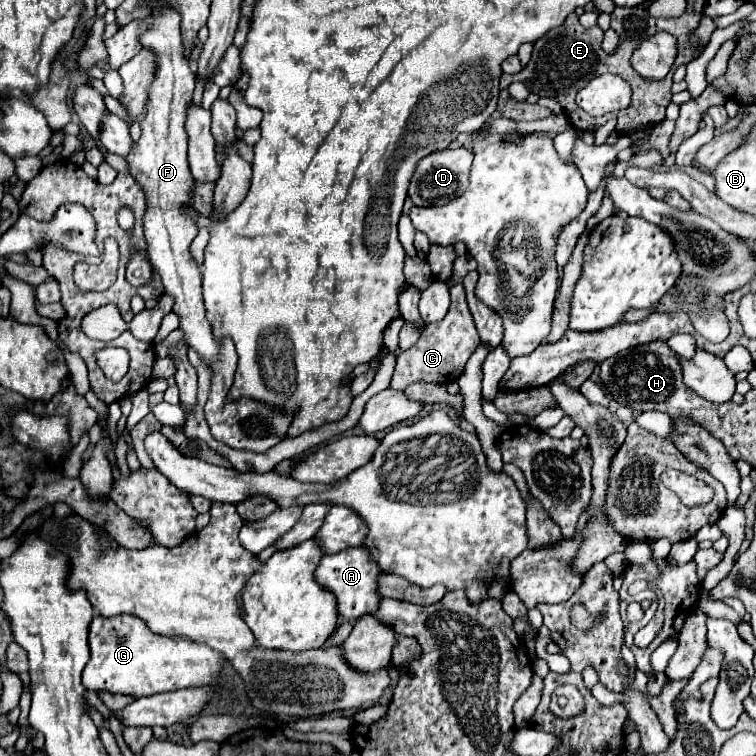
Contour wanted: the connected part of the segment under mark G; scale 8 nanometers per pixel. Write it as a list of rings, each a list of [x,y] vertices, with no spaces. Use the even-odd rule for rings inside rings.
[[[129,614],[115,618],[95,616],[89,630],[89,646],[93,652],[83,672],[83,686],[95,692],[131,694],[135,698],[205,686],[213,682],[225,664],[223,656],[207,644],[199,644],[183,636],[171,638],[155,634],[143,626],[143,620]]]

